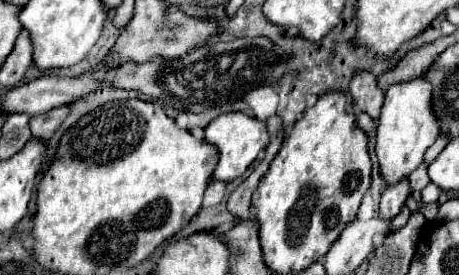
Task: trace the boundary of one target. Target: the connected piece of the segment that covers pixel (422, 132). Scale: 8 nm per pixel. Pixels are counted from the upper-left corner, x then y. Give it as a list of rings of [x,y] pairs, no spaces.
[[[424,76],[394,84],[386,92],[386,100],[382,106],[382,114],[378,118],[378,130],[376,130],[376,156],[380,162],[380,176],[386,184],[398,184],[402,178],[408,178],[424,158],[424,152],[436,142],[438,130],[436,130],[436,118],[432,118],[432,86],[428,86],[428,80]]]

